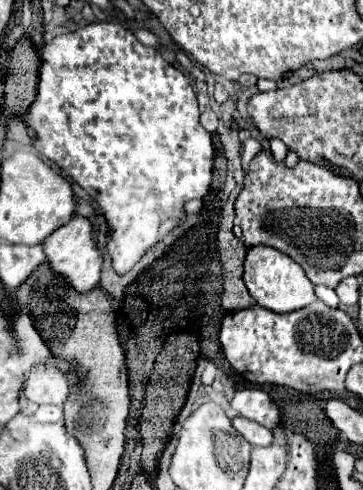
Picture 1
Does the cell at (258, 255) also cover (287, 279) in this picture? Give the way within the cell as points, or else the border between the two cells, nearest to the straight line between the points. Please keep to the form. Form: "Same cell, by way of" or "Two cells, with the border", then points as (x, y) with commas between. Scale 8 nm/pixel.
Same cell, by way of (277, 255)

